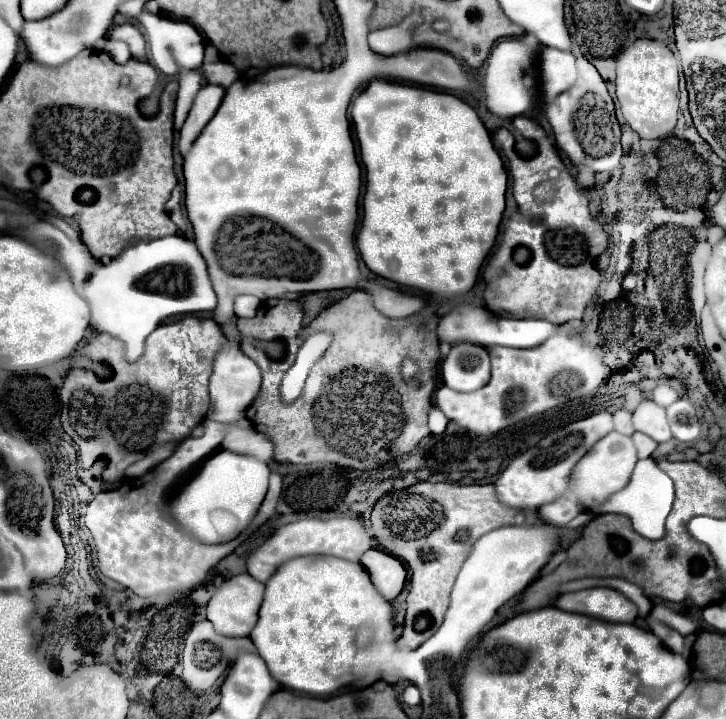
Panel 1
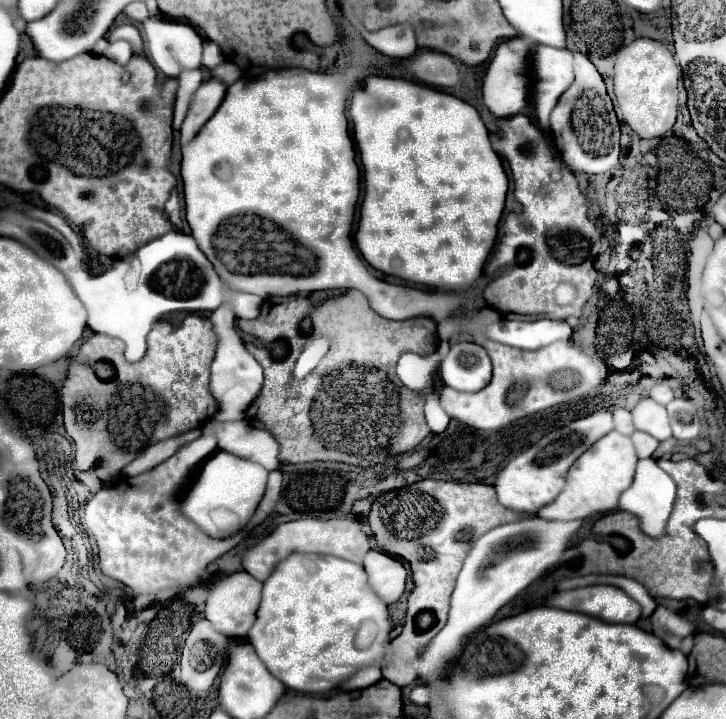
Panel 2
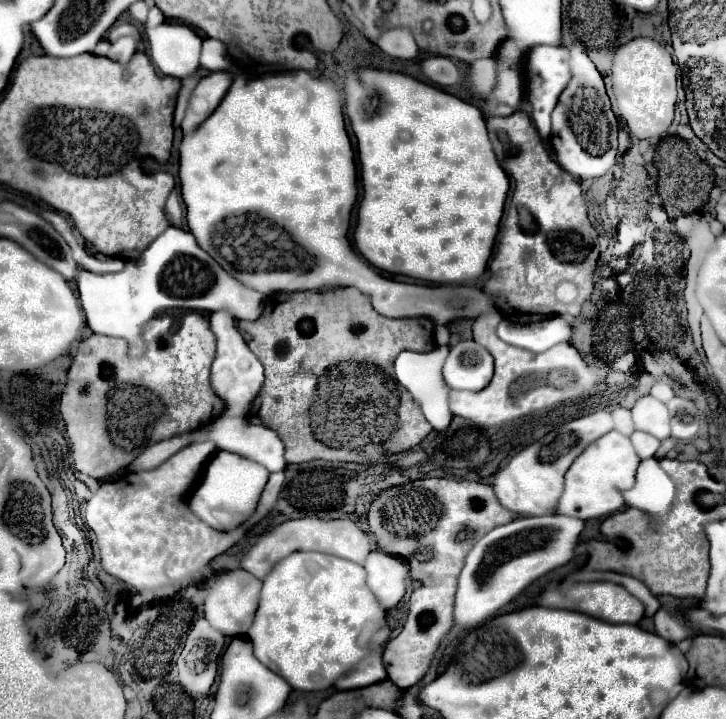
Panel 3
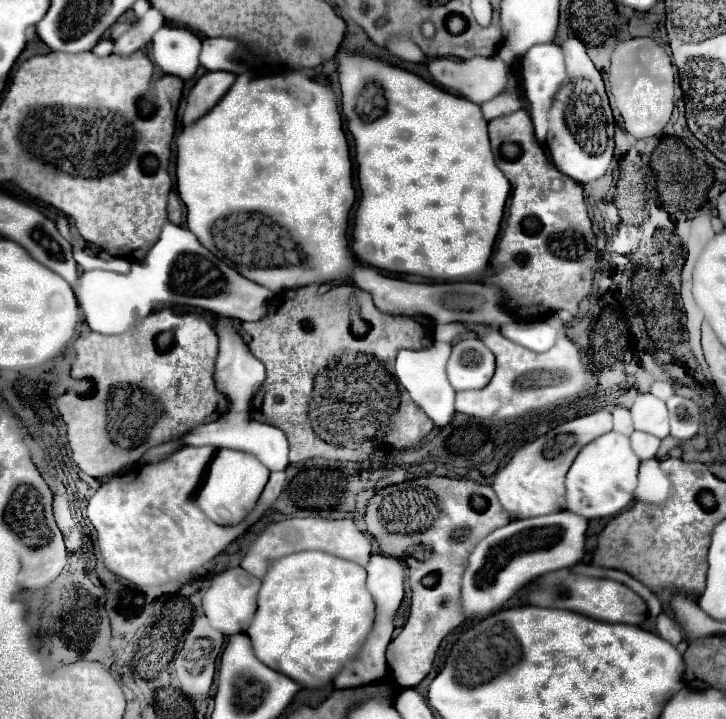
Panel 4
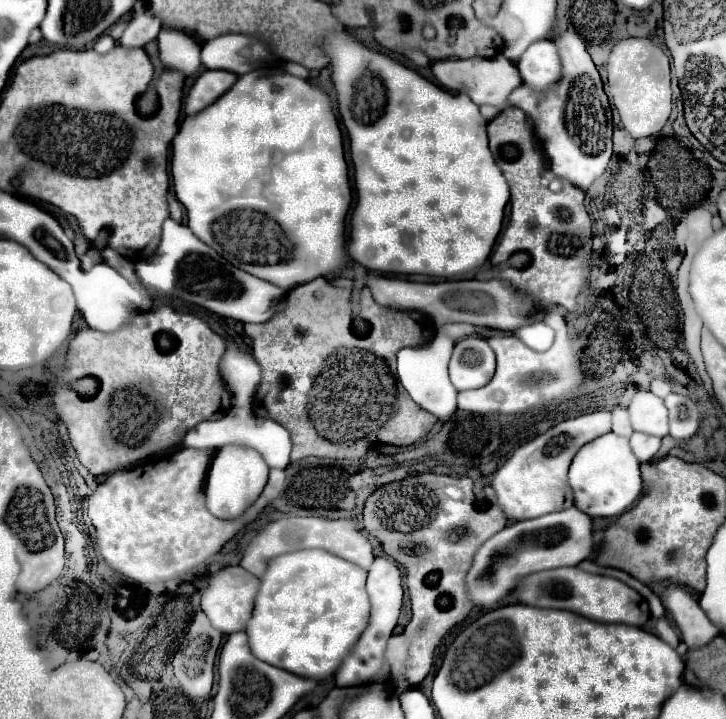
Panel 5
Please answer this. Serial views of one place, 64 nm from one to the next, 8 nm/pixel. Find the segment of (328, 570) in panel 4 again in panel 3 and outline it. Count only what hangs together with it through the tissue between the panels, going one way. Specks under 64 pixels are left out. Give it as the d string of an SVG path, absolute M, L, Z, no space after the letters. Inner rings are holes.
M294 552L280 560L264 578L260 606L248 638L254 644L256 658L278 676L284 676L294 690L316 692L330 688L348 668L354 668L368 654L372 634L384 626L384 610L376 604L370 588L364 582L364 568L356 562L326 556L320 552Z

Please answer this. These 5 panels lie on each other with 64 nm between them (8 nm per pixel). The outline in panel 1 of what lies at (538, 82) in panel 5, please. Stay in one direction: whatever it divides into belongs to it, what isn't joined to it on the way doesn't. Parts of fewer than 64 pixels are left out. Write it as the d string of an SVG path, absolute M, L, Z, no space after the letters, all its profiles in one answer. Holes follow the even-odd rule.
M542 48L540 50L540 88L550 100L566 92L576 82L576 66L572 52Z

